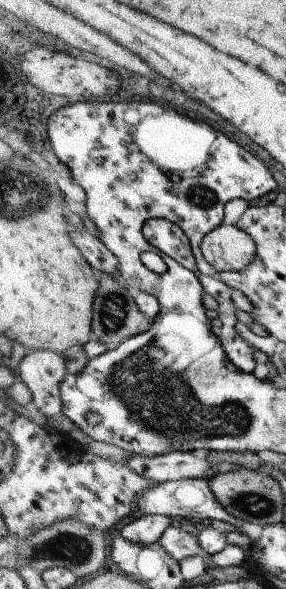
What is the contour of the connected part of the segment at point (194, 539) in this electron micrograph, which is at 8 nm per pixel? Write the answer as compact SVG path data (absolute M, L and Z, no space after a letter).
M170 526L168 531L164 533L164 537L160 539L162 547L169 551L178 561L184 561L188 557L204 557L206 559L207 567L214 569L214 559L210 557L211 553L208 553L202 544L200 543L199 536L194 535L181 529L180 527Z

